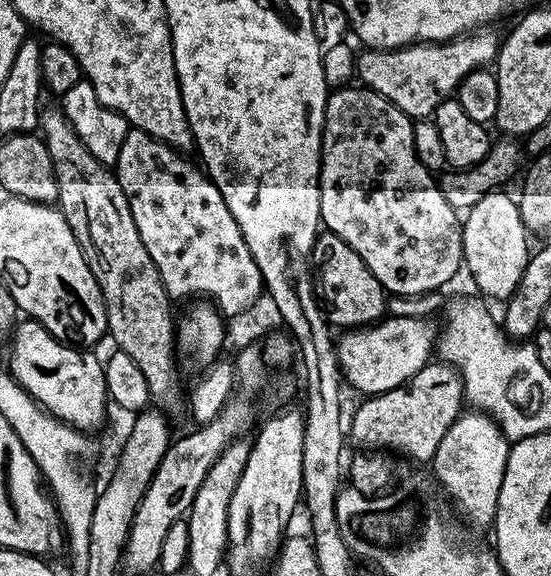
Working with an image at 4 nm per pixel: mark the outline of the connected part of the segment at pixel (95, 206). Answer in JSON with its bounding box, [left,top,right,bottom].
[38,107,186,418]

